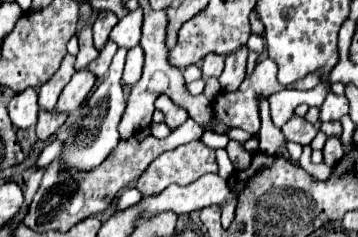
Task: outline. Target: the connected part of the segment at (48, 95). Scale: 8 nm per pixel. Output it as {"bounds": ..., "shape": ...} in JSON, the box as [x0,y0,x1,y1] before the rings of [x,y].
{"bounds":[38,54,76,110],"shape":[[[66,54],[64,60],[62,60],[62,64],[60,64],[60,68],[58,68],[58,72],[46,84],[42,84],[42,88],[40,88],[40,94],[38,94],[40,108],[52,110],[56,106],[56,100],[58,100],[60,92],[70,82],[70,78],[72,78],[74,72],[76,72],[74,70],[74,56]]]}

